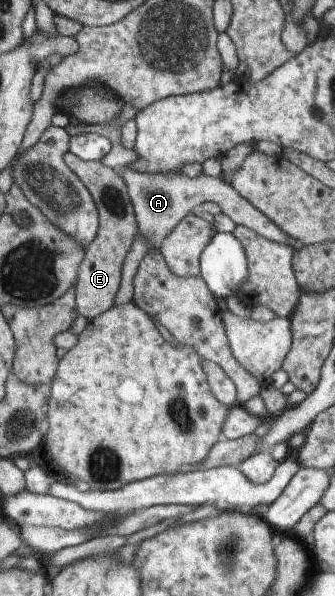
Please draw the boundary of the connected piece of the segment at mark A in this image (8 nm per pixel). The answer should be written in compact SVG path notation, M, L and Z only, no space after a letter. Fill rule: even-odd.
M127 166L124 169L122 176L127 184L130 198L133 201L133 207L137 215L139 230L142 237L148 241L151 249L149 251L161 251L164 239L174 233L174 229L182 224L187 216L192 214L192 211L202 205L202 203L213 202L219 205L221 211L228 216L236 225L242 225L252 229L264 238L269 238L270 241L289 245L296 251L300 244L296 239L291 239L278 229L272 221L262 214L252 203L249 203L227 180L221 177L212 177L202 172L196 178L190 179L188 175L180 175L180 173L136 173L136 169Z

